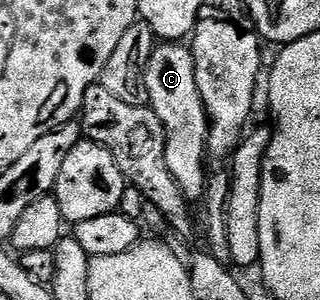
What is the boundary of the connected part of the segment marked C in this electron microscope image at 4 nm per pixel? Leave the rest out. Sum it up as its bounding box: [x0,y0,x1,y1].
[145,42,209,201]

